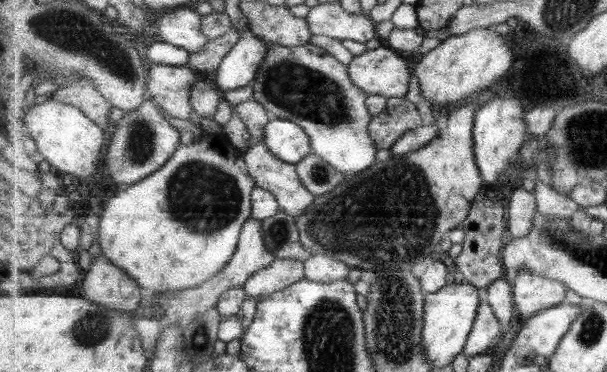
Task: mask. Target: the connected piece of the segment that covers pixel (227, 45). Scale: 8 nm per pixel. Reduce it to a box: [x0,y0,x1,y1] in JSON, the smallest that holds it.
[188,28,242,72]

